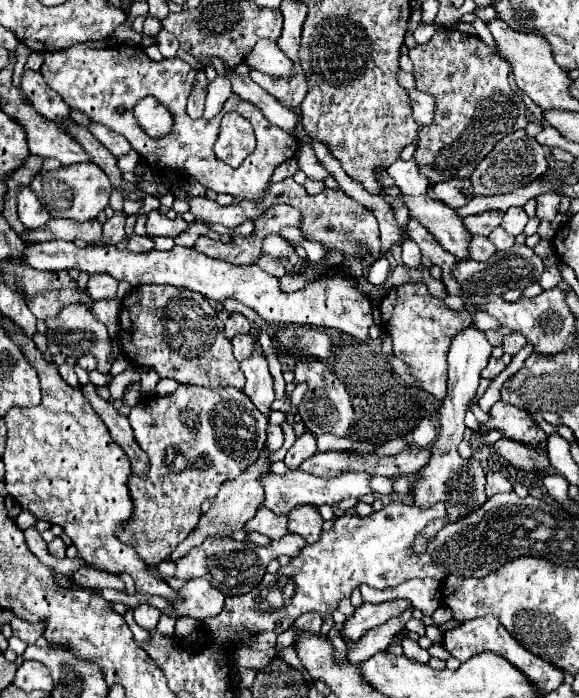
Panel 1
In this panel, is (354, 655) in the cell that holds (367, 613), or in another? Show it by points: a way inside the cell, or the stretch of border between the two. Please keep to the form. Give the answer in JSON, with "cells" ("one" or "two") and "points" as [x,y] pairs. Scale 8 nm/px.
{"cells":"two","points":[[348,645],[359,642],[364,637],[364,634],[385,624],[390,618],[399,616],[404,610],[411,607]]}

